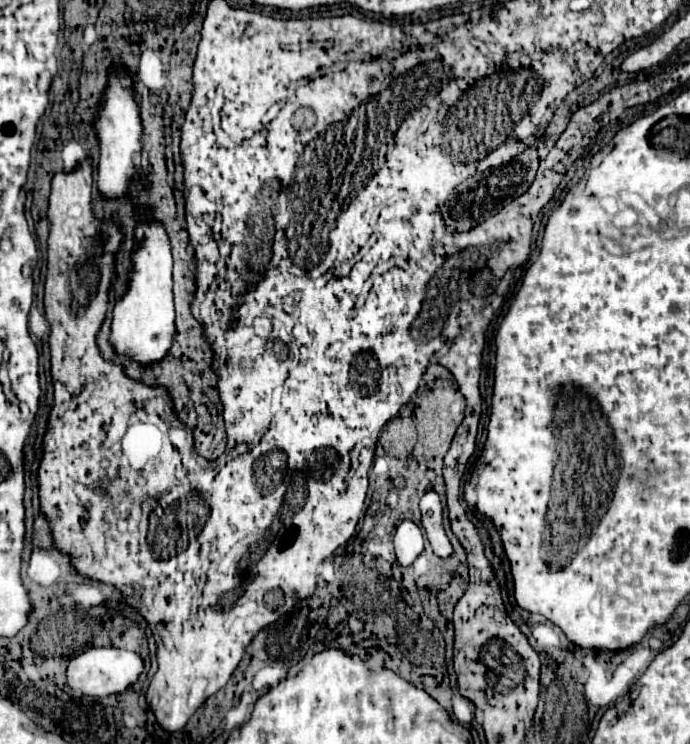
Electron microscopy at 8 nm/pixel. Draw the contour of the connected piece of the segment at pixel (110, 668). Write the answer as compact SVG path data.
M91 647L82 654L72 657L66 670L67 683L72 690L86 696L104 698L110 694L122 694L132 688L138 678L146 674L144 658L122 658L122 648Z

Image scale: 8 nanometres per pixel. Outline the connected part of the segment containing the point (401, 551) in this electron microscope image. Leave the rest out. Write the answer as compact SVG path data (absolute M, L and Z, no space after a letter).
M404 520L394 534L394 548L398 562L402 566L410 566L424 550L424 538L420 528L414 522Z

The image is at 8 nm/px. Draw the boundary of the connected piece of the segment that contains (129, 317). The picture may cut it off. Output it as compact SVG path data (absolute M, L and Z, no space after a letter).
M150 222L150 224L140 224L134 232L138 246L136 252L132 254L132 272L130 272L130 288L128 294L114 306L114 320L112 320L112 334L110 342L116 352L124 352L130 358L146 364L154 362L166 356L166 352L172 346L174 340L174 304L172 304L172 254L170 254L170 244L168 244L168 234L162 224Z

